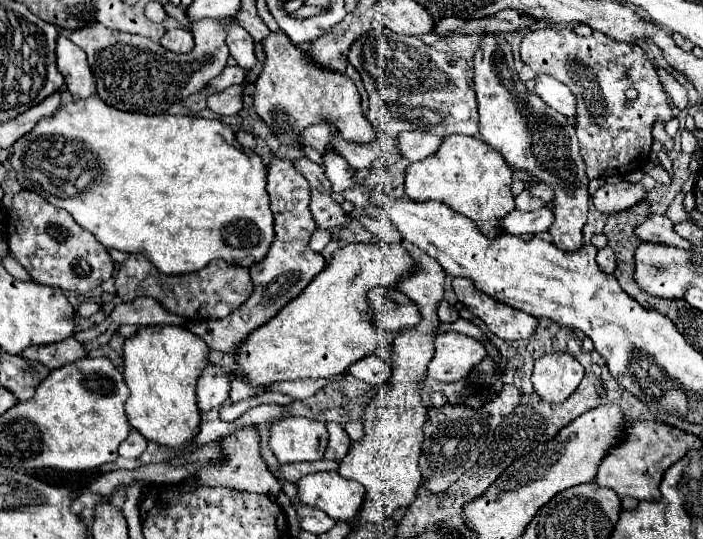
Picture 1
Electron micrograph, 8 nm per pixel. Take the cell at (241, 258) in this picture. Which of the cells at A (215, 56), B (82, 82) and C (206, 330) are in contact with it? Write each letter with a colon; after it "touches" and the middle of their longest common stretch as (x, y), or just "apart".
A: touches (127, 110)
B: touches (84, 98)
C: touches (272, 218)

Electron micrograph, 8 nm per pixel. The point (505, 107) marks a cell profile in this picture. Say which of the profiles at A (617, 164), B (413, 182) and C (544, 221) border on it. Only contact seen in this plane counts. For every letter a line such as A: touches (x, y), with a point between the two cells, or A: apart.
A: touches (579, 151)
B: touches (498, 152)
C: touches (554, 217)

